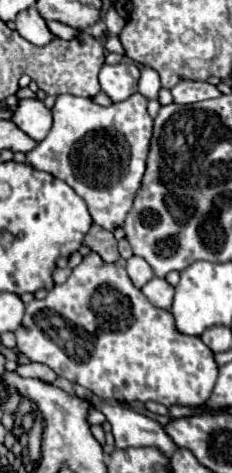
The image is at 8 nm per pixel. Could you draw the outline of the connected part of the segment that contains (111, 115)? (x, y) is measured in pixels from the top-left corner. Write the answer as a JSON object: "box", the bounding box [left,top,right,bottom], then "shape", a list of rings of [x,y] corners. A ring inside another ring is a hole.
{"box":[25,92,153,232],"shape":[[[135,92],[127,100],[105,108],[91,98],[61,94],[55,98],[51,112],[53,128],[43,142],[27,152],[25,162],[65,180],[85,200],[93,222],[113,232],[123,226],[145,172],[153,130],[153,120],[147,114],[147,98]]]}

